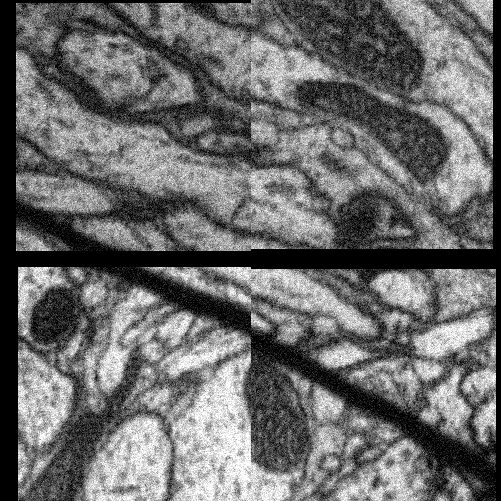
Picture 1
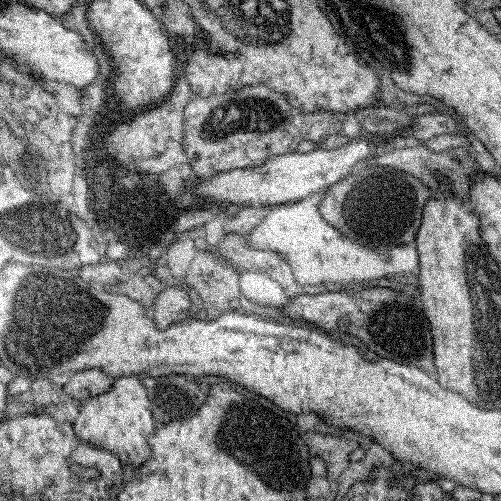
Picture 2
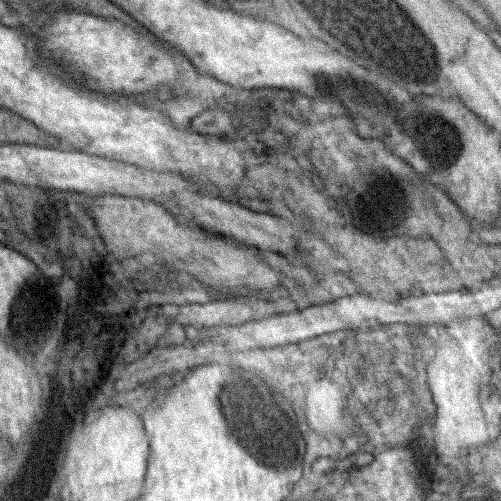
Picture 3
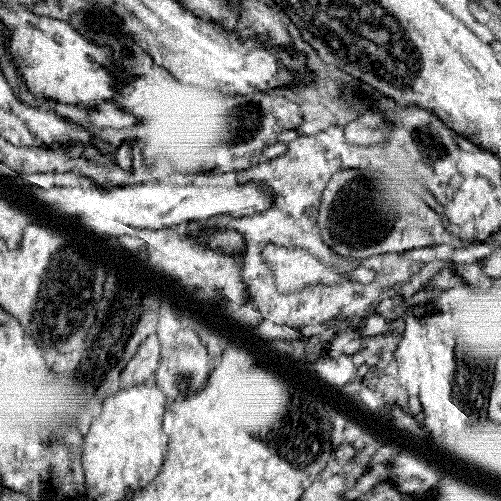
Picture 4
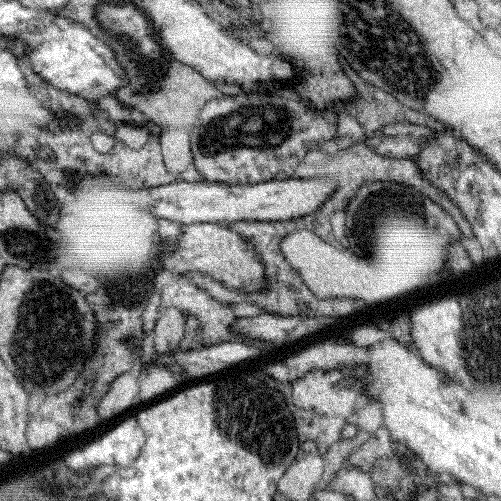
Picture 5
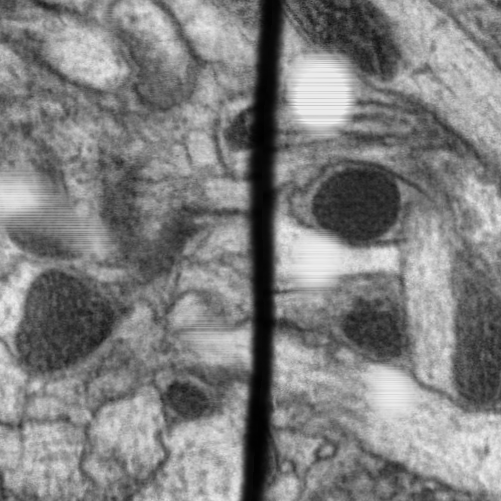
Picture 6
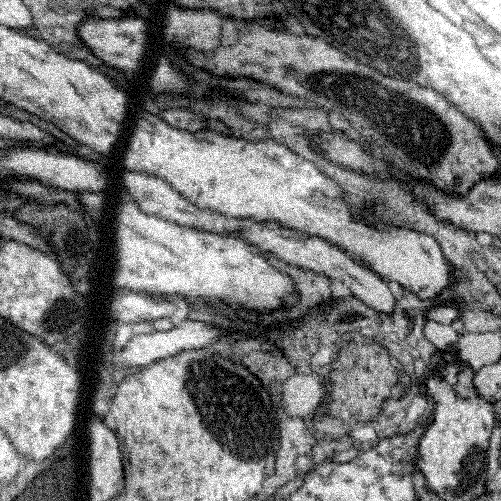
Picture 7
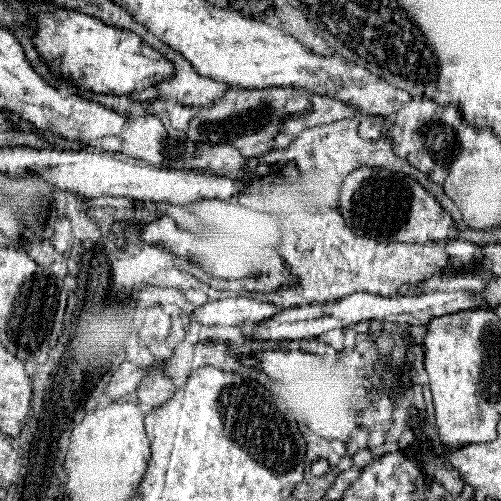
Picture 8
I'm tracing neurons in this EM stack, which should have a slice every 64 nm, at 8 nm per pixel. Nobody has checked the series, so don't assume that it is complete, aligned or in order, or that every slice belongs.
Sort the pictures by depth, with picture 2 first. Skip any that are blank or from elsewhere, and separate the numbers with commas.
2, 6, 5, 4, 8, 3, 1, 7

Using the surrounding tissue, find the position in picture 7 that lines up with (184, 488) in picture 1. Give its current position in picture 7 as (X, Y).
(135, 480)

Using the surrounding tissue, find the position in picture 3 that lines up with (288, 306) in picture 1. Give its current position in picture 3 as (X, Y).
(308, 264)

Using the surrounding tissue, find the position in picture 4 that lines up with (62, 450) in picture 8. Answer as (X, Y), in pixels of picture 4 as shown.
(79, 445)

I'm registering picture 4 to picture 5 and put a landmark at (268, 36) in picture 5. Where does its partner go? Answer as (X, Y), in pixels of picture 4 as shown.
(245, 34)

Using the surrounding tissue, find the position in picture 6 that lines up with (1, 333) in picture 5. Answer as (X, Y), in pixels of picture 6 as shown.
(8, 322)

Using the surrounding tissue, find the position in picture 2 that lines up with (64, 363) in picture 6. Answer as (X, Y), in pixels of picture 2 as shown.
(50, 362)

